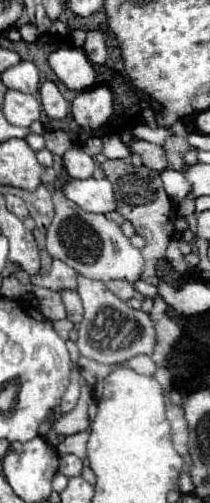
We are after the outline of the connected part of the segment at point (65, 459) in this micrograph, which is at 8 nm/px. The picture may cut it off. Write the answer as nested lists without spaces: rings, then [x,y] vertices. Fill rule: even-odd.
[[[62,454],[60,456],[60,472],[64,474],[64,476],[80,476],[80,472],[82,472],[82,460],[78,458],[78,456],[74,456],[74,454]]]

